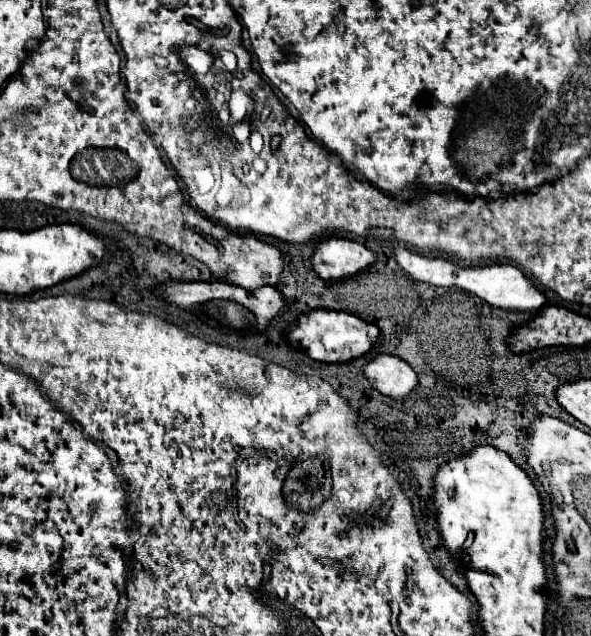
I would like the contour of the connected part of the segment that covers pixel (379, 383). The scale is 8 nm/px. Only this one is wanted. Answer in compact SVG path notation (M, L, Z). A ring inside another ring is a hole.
M377 353L363 367L369 383L383 395L403 399L417 385L415 371L399 357Z

